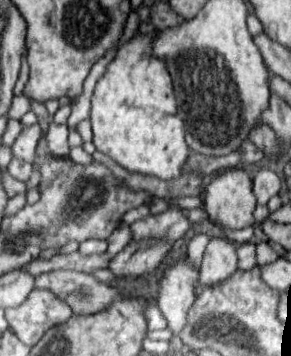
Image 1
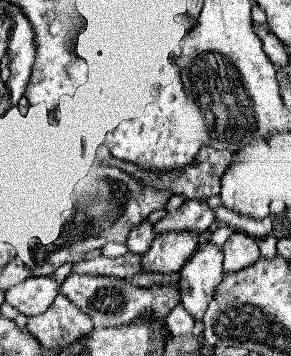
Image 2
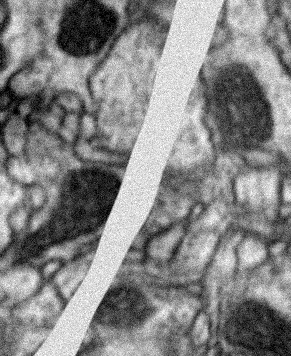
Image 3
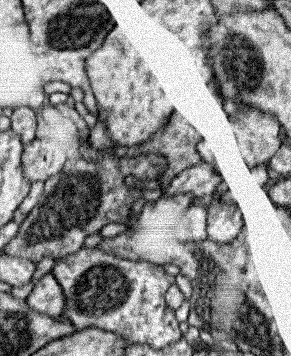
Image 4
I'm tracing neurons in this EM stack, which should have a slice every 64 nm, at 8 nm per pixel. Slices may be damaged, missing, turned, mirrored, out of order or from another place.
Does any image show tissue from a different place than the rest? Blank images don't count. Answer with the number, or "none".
none

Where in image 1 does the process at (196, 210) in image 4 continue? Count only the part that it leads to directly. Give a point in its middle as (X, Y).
(177, 288)

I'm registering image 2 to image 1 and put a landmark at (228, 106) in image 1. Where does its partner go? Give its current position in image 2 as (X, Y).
(237, 103)

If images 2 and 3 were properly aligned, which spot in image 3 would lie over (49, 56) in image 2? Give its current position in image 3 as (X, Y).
(40, 51)

